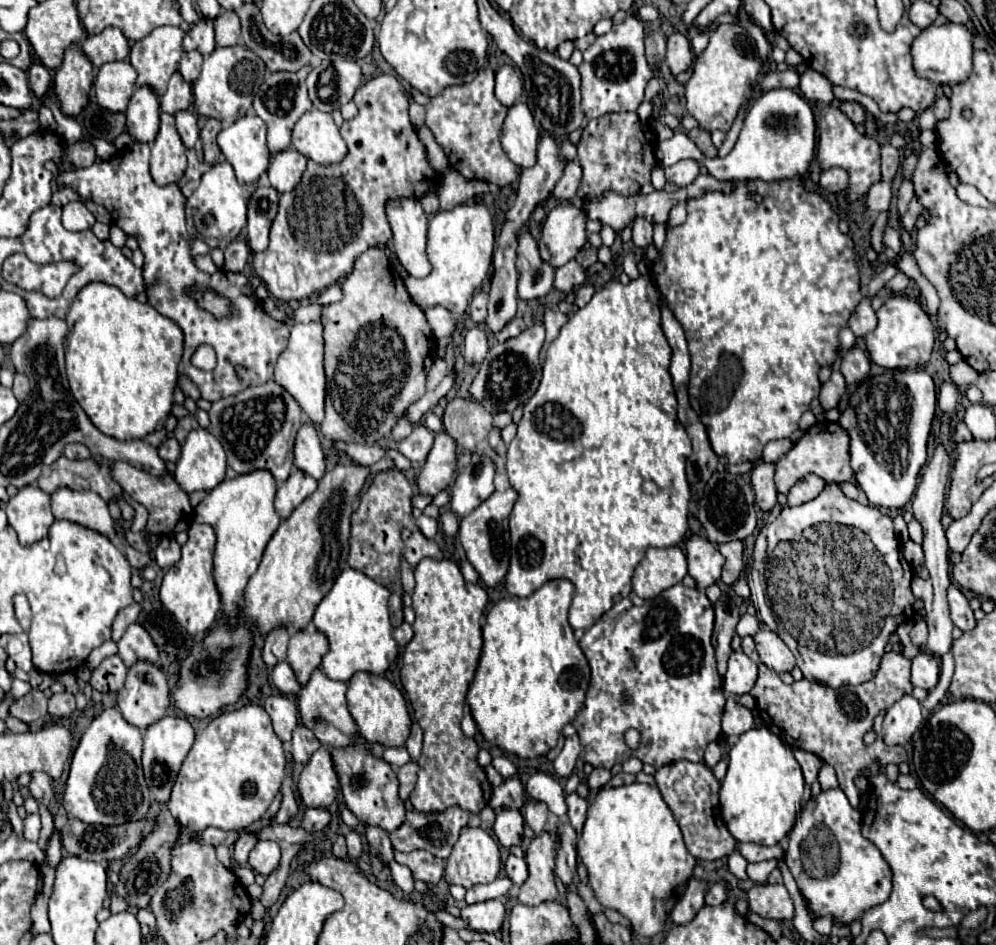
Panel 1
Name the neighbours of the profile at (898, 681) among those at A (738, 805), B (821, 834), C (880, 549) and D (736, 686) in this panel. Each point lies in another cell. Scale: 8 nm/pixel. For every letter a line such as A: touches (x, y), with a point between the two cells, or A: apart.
A: touches (778, 736)
B: touches (847, 798)
C: touches (848, 685)
D: touches (756, 679)

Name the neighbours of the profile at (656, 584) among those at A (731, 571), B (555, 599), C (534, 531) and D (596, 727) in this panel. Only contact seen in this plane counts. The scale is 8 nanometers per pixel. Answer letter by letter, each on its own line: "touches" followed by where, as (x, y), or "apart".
A: apart
B: apart
C: touches (644, 556)
D: touches (655, 596)

